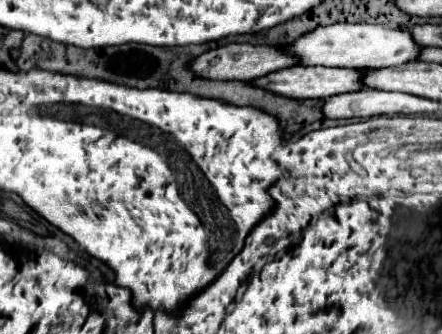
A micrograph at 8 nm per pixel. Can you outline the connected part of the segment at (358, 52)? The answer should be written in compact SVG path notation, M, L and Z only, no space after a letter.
M339 23L331 27L319 27L307 37L295 41L295 45L285 47L289 53L303 57L303 65L323 65L323 67L353 67L353 69L385 69L403 63L417 61L423 45L419 45L411 33L405 29L391 29L383 25L365 23Z

